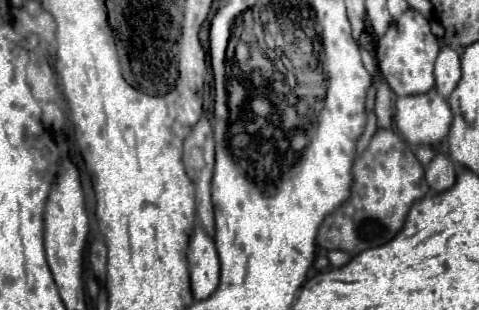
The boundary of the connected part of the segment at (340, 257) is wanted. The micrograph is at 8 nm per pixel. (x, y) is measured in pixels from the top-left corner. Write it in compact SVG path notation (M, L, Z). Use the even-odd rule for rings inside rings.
M332 250L332 252L328 252L328 260L334 268L342 268L352 260L352 256L348 252L342 252L342 250Z

